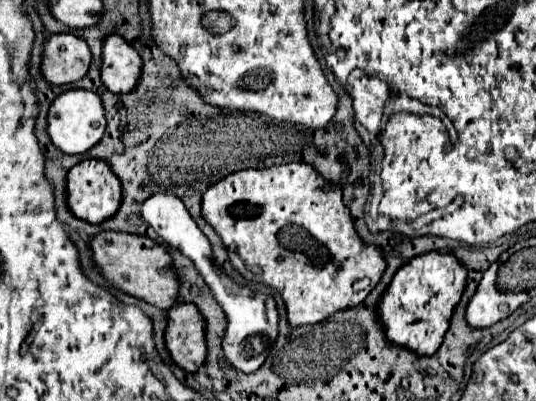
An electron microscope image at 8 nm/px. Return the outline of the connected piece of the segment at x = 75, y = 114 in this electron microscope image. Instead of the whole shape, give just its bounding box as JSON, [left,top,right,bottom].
[46,89,106,155]

